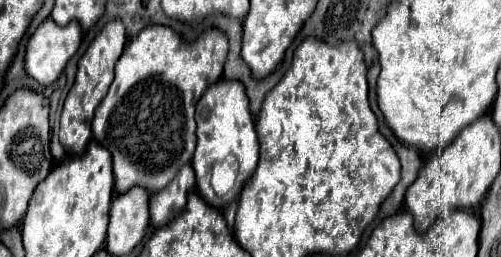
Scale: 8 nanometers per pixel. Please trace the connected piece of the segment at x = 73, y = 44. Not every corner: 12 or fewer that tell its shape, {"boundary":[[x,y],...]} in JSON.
{"boundary":[[45,19],[27,43],[27,73],[57,81],[79,49],[77,21]]}

